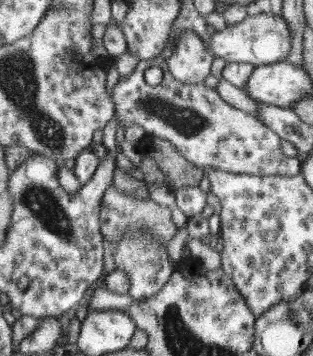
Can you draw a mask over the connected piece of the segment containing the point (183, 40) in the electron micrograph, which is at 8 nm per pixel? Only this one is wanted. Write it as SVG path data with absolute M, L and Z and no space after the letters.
M185 29L167 61L170 73L182 83L204 84L212 66L206 43L195 30Z

